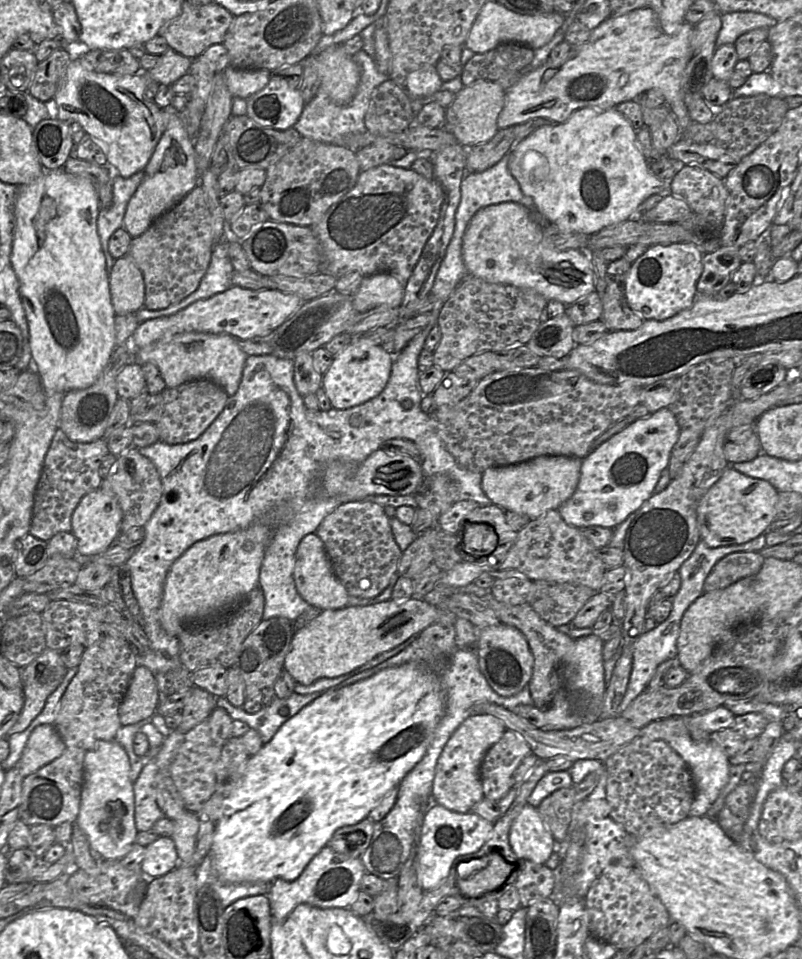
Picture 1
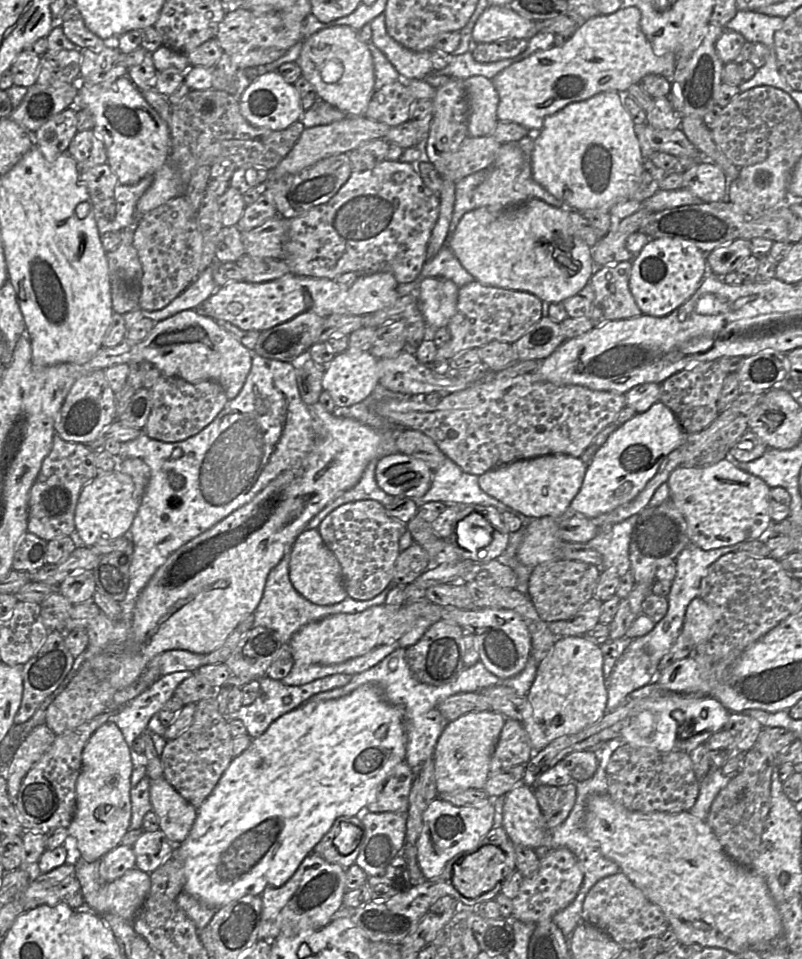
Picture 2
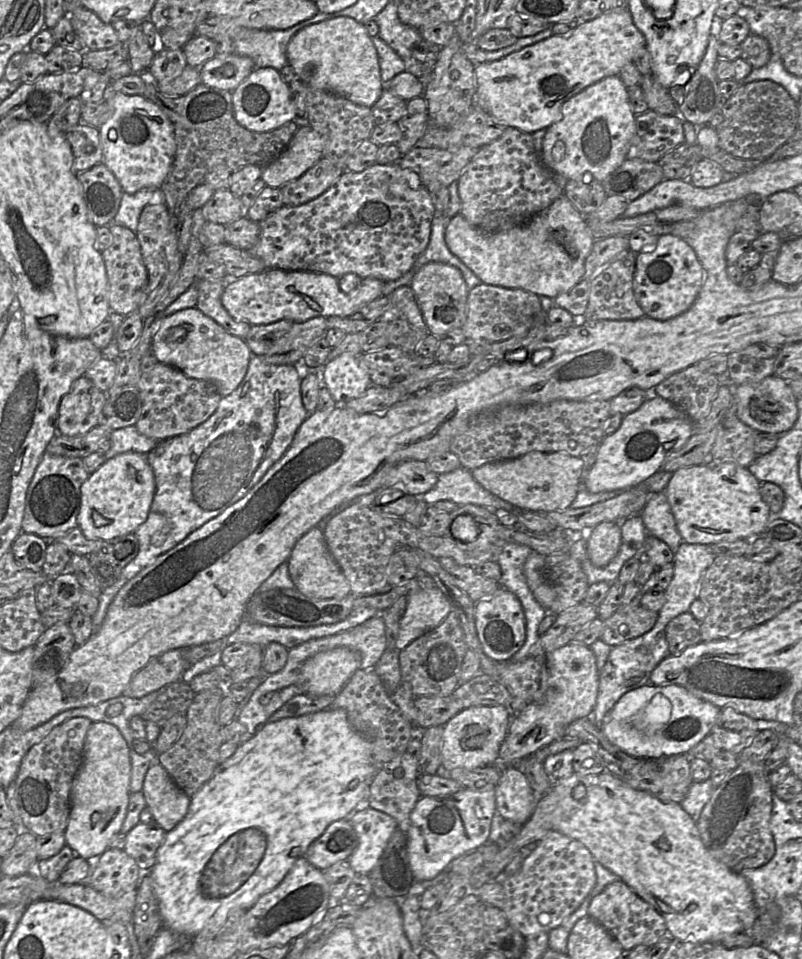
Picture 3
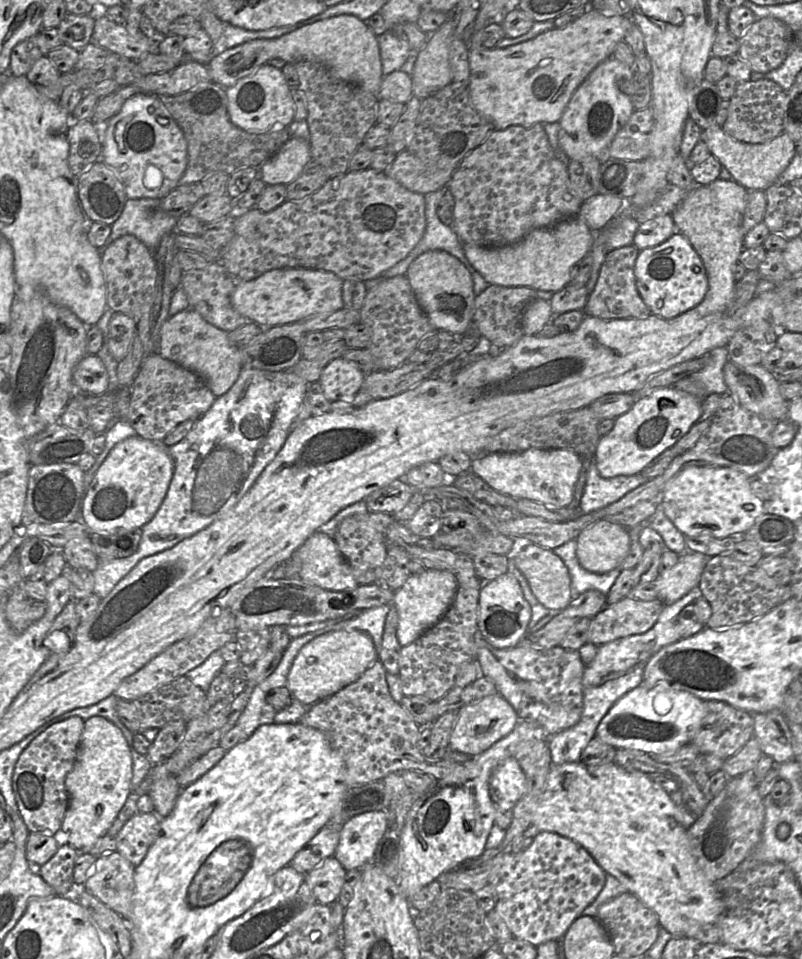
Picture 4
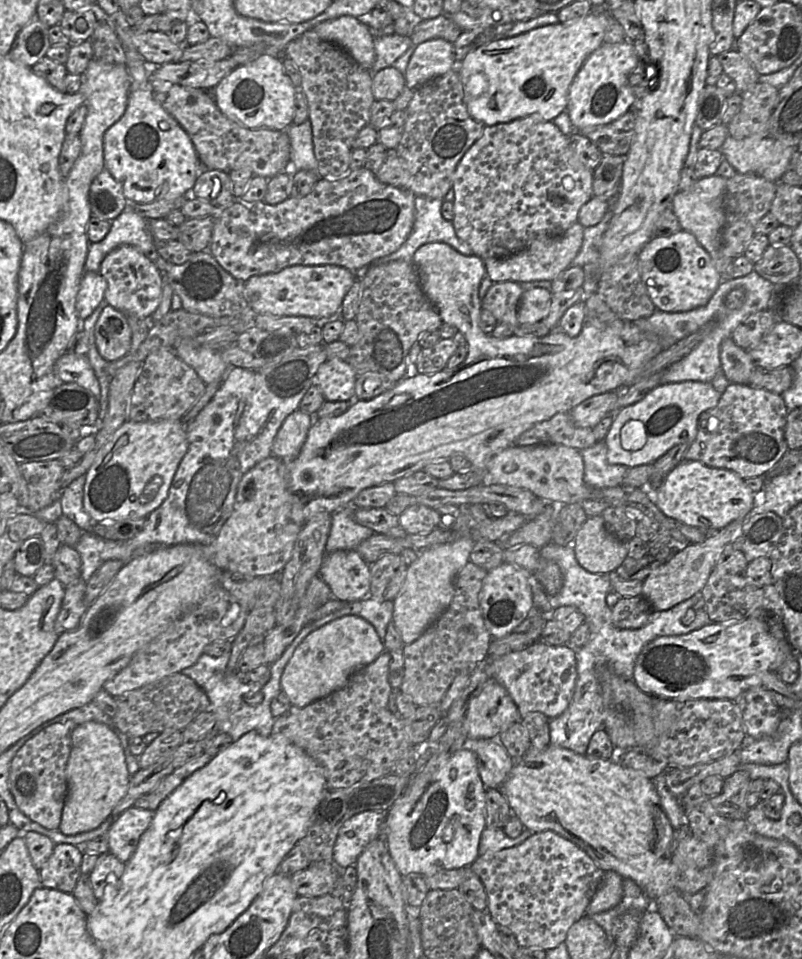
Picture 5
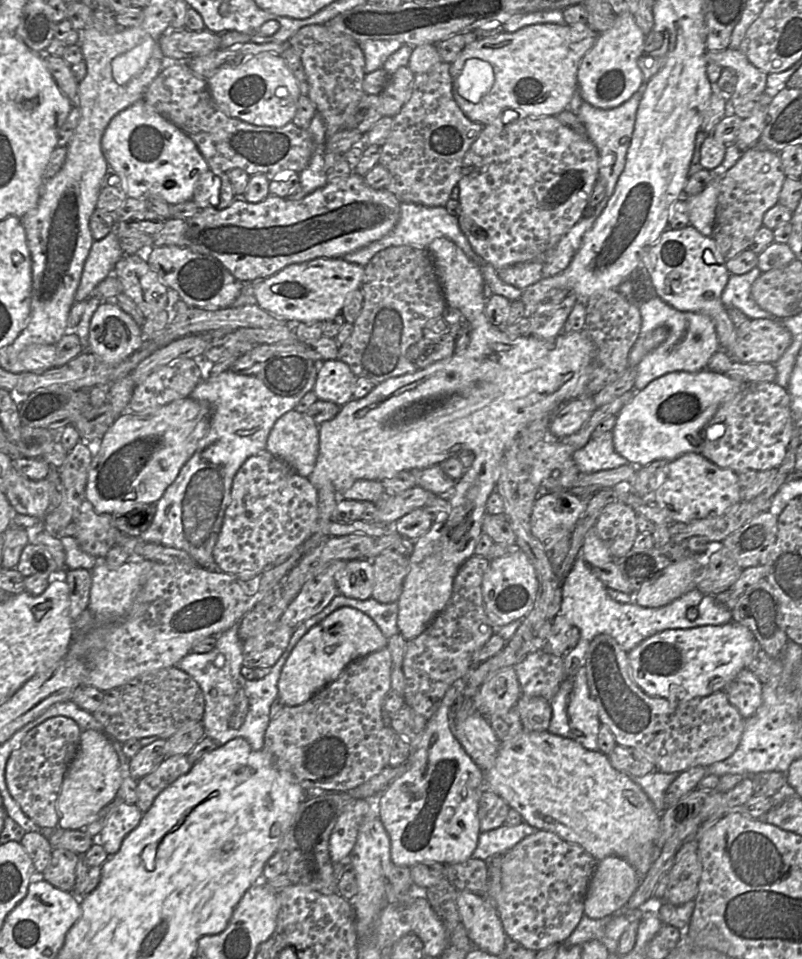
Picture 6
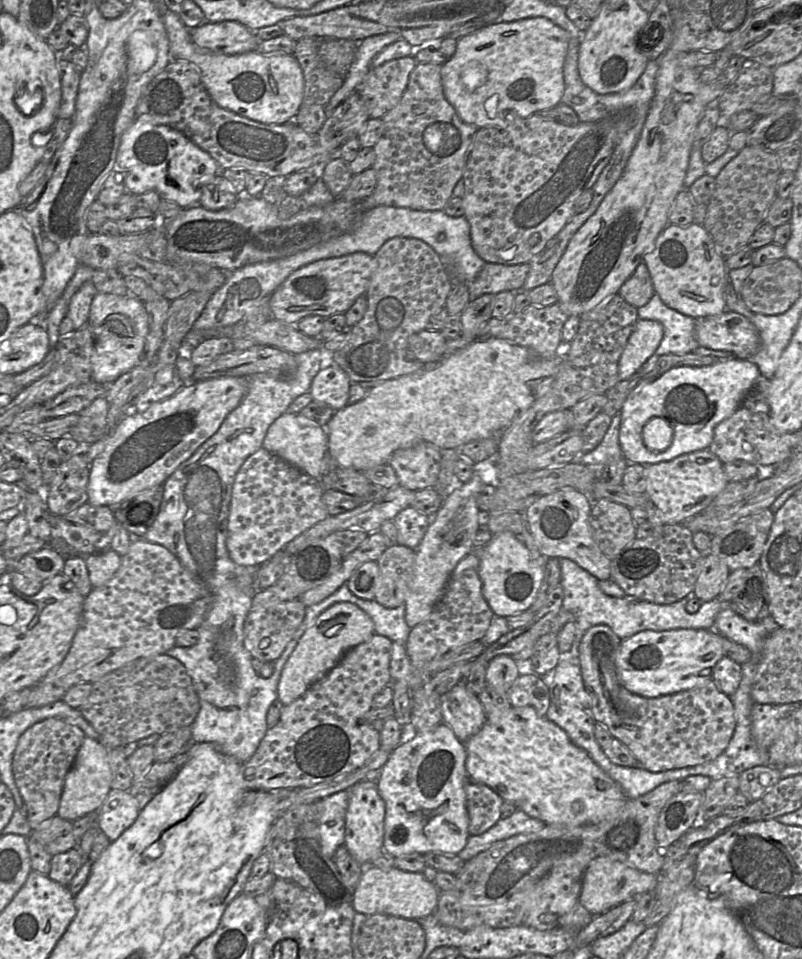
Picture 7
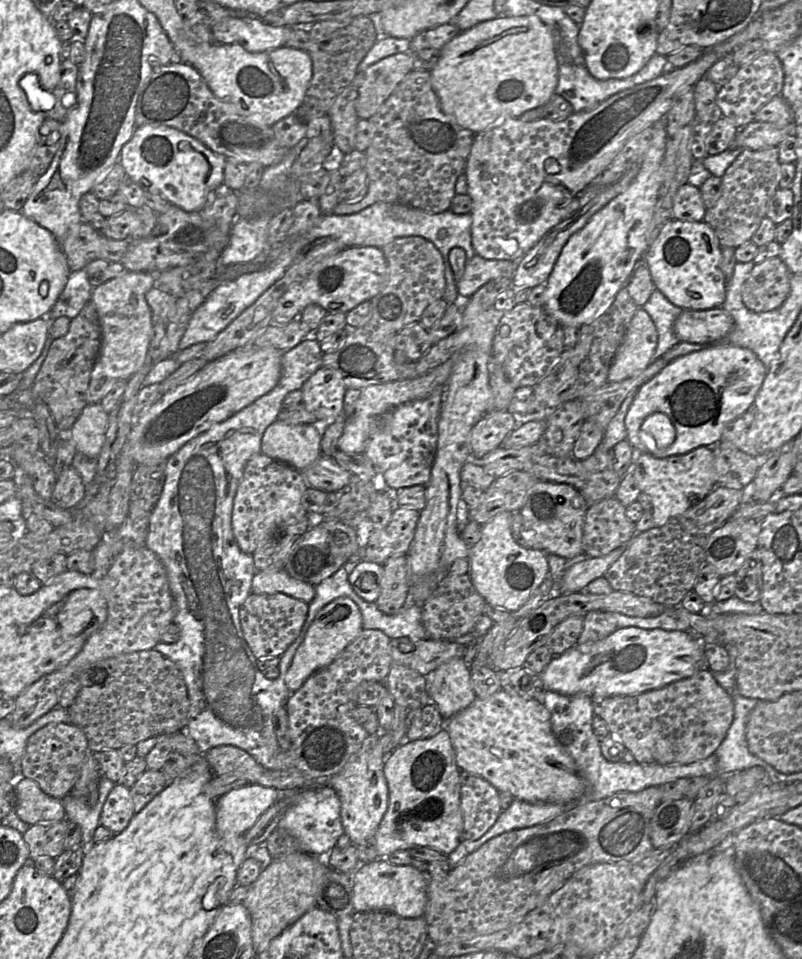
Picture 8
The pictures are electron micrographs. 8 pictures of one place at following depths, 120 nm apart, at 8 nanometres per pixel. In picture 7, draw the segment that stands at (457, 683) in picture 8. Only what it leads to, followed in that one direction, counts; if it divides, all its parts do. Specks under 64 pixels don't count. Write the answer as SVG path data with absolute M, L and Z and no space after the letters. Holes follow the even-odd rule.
M458 683L441 695L442 718L455 736L466 743L487 721L486 713L476 694Z

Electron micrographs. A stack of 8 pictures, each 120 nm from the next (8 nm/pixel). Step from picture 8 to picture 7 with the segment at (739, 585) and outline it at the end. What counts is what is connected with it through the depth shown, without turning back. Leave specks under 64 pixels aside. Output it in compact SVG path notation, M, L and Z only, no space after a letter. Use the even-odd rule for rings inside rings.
M756 563L750 567L742 590L730 601L730 607L746 620L755 622L770 616L764 572Z

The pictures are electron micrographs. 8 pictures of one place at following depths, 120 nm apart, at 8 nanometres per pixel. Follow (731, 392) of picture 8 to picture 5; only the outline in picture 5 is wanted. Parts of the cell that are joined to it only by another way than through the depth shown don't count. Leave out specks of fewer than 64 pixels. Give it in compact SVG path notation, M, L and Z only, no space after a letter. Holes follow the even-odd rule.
M683 381L659 385L641 401L614 414L613 423L604 439L608 463L628 468L653 464L673 446L692 444L697 435L700 415L715 407L720 398L721 394L711 382Z

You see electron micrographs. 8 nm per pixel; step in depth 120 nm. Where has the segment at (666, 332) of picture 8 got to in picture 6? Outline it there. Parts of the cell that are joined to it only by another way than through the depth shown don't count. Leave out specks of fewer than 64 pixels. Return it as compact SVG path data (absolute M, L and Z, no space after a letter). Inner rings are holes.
M654 296L639 307L641 326L639 336L645 336L660 326L668 328L668 337L657 348L646 354L637 365L634 383L636 391L643 390L653 380L676 371L698 372L707 368L712 355L720 349L715 325L703 313L679 311Z

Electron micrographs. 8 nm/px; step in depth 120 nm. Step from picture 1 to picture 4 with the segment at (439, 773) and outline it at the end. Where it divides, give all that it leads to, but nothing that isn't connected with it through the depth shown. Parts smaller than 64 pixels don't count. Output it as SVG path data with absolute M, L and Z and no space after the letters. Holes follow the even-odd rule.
M499 693L486 696L458 711L457 722L450 736L449 748L471 757L477 756L508 735L519 720L521 719L514 708Z

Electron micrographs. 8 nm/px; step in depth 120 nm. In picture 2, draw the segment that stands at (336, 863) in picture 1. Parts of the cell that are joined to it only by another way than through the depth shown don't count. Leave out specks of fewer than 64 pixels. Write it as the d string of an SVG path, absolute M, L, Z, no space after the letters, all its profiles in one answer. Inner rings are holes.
M310 853L284 885L267 886L261 894L262 912L258 940L274 940L279 936L293 936L327 926L334 913L344 905L346 892L346 869Z

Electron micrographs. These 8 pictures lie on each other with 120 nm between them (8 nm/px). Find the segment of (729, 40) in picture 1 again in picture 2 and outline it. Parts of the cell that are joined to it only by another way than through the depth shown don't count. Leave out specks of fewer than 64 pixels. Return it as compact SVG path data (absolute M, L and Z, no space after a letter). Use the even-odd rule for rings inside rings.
M739 10L726 24L724 29L733 30L743 35L746 41L760 42L767 46L769 51L775 51L774 35L781 29L784 18L770 16L757 11Z

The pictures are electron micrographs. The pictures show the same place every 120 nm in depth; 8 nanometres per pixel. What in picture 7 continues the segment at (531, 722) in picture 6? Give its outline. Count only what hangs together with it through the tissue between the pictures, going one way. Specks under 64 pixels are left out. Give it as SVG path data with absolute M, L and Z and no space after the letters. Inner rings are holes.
M535 673L520 674L507 692L513 707L530 706L545 717L550 705L550 692L542 677Z

